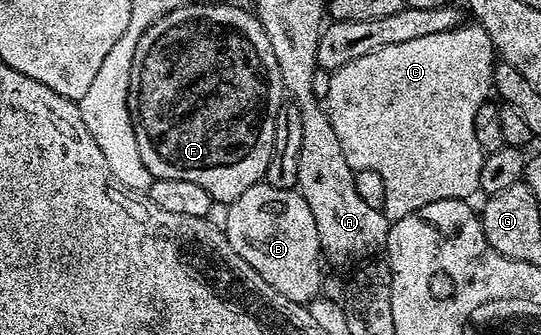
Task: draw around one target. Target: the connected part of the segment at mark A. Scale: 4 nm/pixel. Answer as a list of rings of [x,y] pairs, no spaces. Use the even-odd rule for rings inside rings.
[[[310,102],[301,114],[301,156],[297,159],[297,189],[317,220],[317,240],[326,265],[354,267],[378,255],[387,245],[389,219],[378,205],[370,206],[355,187],[356,171],[341,150],[328,112]]]

